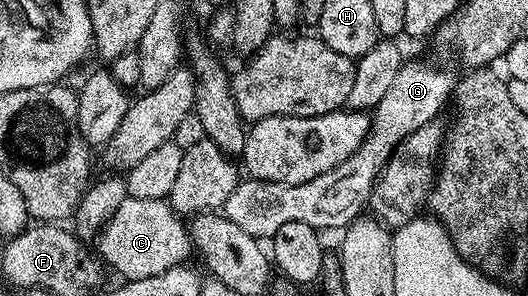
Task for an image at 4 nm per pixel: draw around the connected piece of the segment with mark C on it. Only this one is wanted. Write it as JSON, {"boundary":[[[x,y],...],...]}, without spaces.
{"boundary":[[[128,196],[119,208],[115,208],[111,220],[97,235],[95,245],[100,261],[110,262],[125,280],[159,276],[159,272],[167,272],[167,268],[182,265],[188,259],[185,257],[195,250],[186,223],[174,213],[168,201],[139,200]]]}

